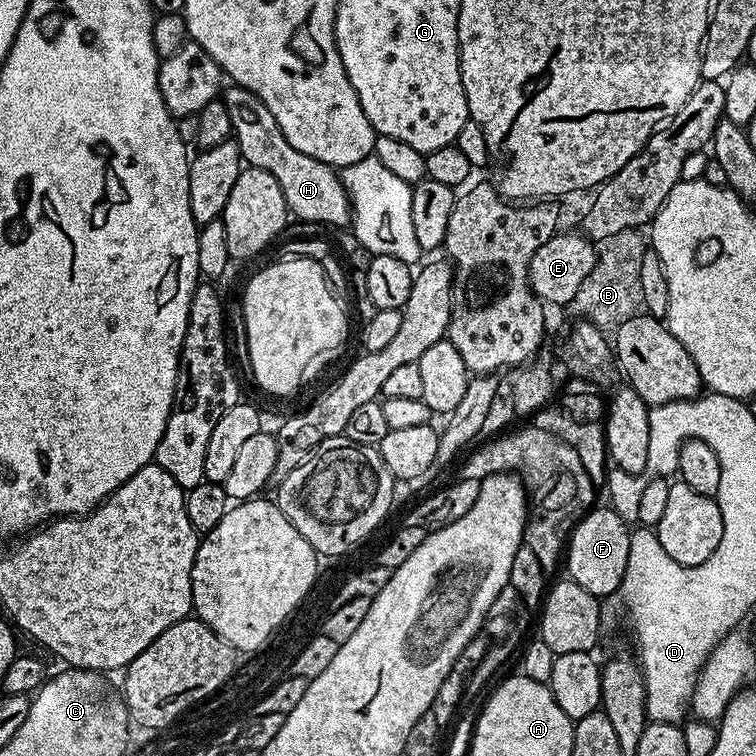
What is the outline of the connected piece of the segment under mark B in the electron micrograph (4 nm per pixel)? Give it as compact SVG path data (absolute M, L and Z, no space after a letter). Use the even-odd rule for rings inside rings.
M636 230L614 234L614 238L599 245L594 270L586 274L574 301L574 308L584 315L581 317L587 323L597 324L601 330L615 330L622 322L630 322L630 318L644 312L640 263L646 251L646 240L640 235Z

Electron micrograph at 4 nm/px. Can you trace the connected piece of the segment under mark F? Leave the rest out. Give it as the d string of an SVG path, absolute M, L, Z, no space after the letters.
M611 506L593 507L584 519L576 523L566 549L567 575L582 590L590 590L598 598L619 593L620 583L626 574L628 561L632 558L632 532L621 513Z

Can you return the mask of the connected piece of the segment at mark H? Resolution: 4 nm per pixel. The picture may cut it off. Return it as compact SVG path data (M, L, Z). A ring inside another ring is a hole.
M228 86L223 89L222 99L226 110L230 112L232 136L240 151L241 161L247 167L266 170L266 174L274 177L274 182L282 186L282 198L286 198L286 206L293 217L300 220L317 220L320 224L333 224L340 228L352 219L352 201L348 198L337 169L310 158L310 154L302 154L302 150L294 150L290 142L286 142L286 134L278 130L278 122L274 122L274 114L266 110L266 102L262 102L250 90Z

